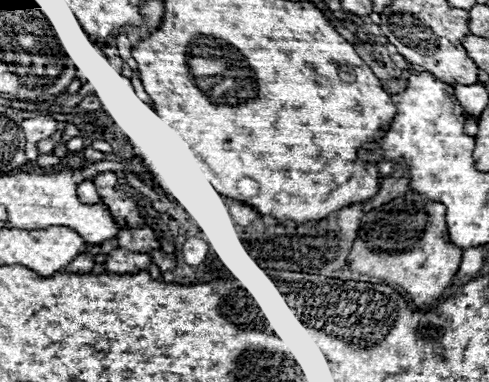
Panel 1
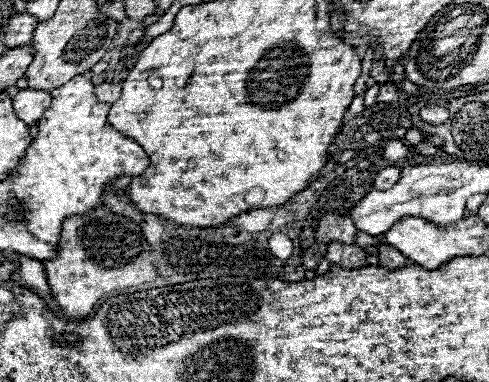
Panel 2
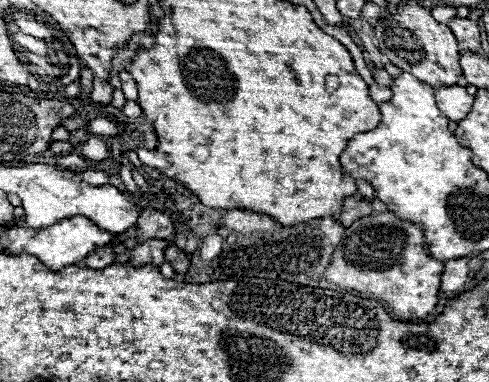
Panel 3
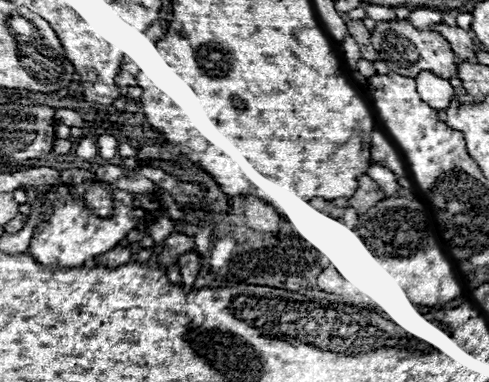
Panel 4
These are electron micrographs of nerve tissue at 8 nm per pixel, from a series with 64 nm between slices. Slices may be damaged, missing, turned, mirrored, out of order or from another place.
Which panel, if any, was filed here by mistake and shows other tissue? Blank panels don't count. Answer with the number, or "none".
none

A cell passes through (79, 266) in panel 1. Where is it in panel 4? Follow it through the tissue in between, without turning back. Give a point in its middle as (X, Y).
(117, 256)

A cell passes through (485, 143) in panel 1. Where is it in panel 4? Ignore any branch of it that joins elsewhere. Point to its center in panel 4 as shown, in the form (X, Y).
(484, 123)

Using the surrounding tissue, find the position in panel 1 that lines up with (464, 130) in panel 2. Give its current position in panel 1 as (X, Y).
(7, 141)

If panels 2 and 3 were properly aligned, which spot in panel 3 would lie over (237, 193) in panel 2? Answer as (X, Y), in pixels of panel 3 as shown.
(251, 193)

